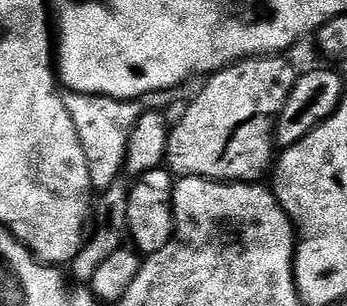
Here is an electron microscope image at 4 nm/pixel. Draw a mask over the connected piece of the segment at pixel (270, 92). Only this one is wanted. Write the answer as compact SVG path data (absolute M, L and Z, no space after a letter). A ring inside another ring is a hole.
M281 55L242 59L213 72L204 80L205 88L194 97L185 116L172 124L164 160L168 170L174 176L190 179L238 183L264 180L275 159L277 114L283 109L298 74L298 68L293 68Z

